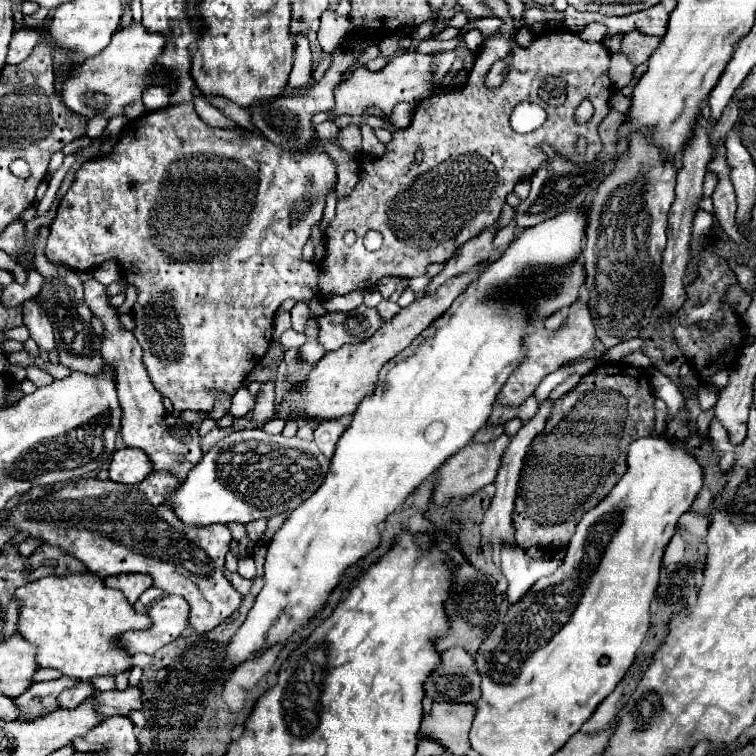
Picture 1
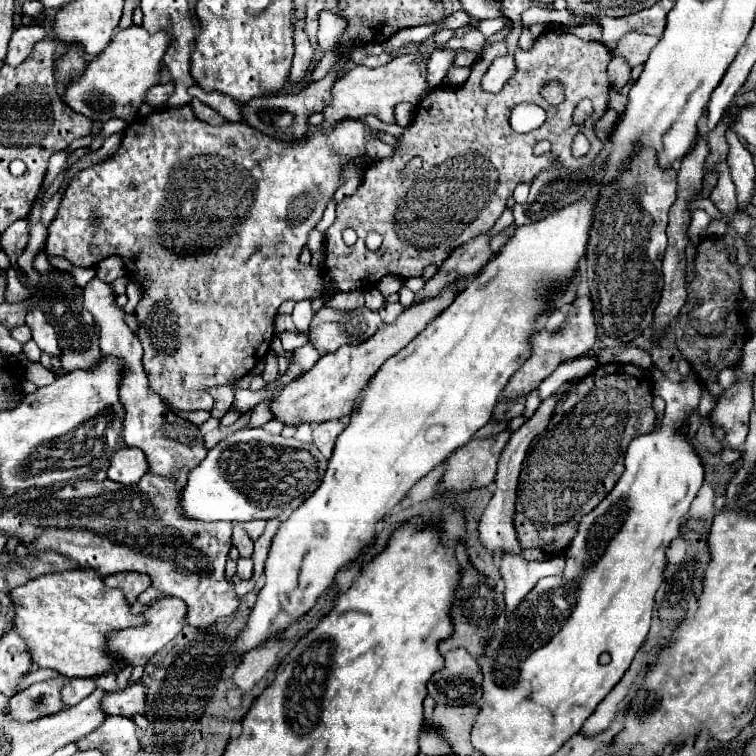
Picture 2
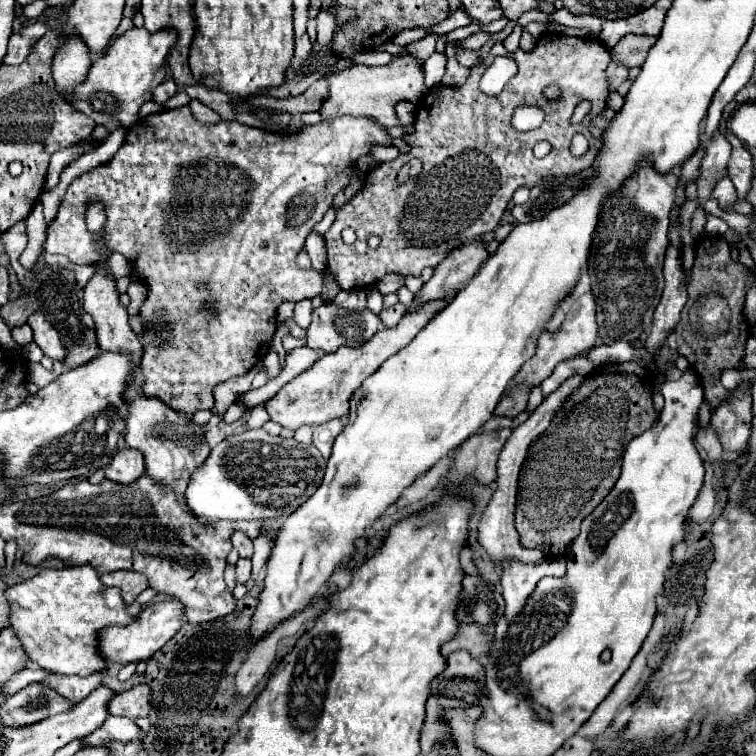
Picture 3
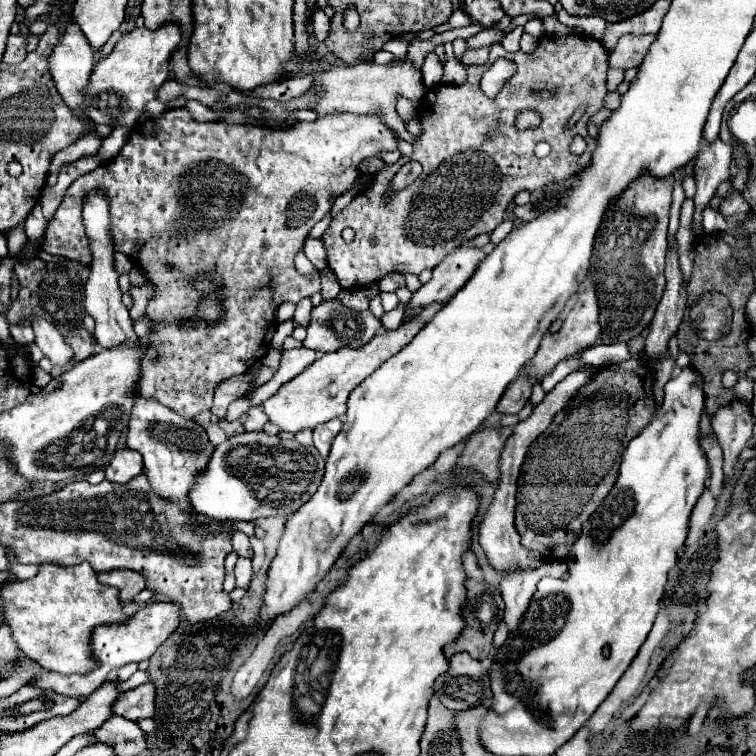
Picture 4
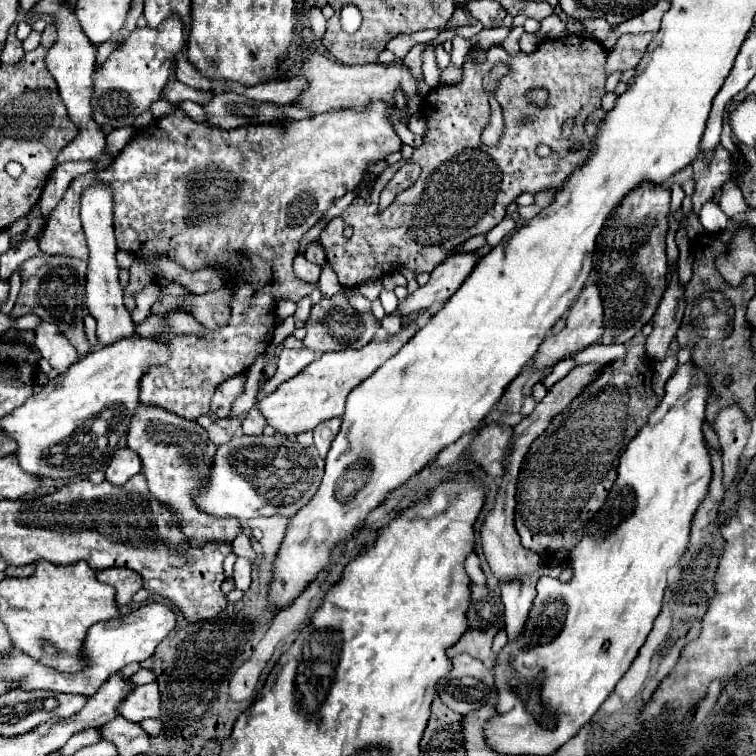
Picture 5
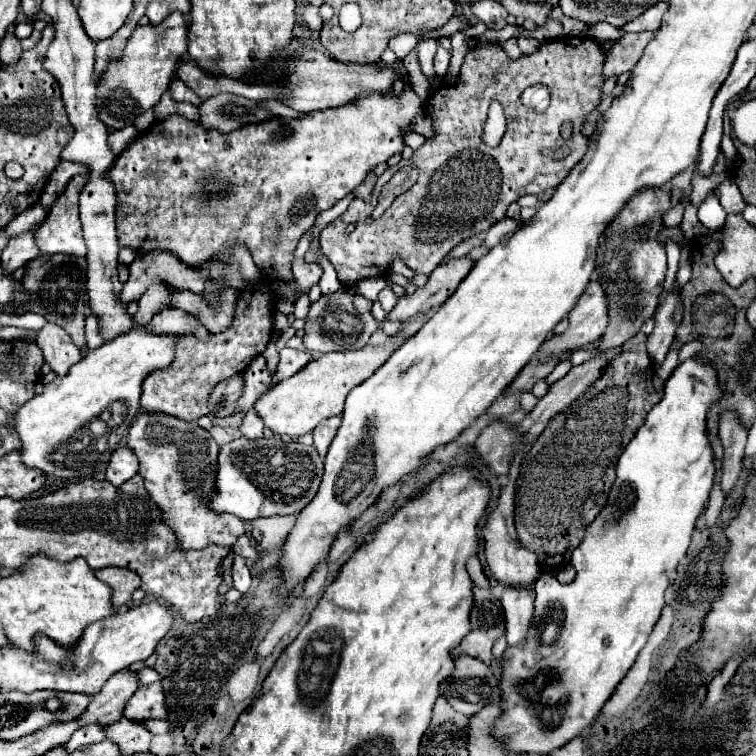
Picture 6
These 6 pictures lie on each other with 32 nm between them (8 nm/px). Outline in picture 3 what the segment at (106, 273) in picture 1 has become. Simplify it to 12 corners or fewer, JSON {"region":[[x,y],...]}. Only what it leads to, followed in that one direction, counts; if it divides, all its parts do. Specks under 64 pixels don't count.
{"region":[[120,254],[108,258],[114,278],[130,276],[128,260]]}

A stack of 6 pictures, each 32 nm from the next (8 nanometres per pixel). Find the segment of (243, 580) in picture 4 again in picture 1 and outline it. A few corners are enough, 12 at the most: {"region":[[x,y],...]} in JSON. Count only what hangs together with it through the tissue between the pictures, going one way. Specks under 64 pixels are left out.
{"region":[[252,556],[238,560],[238,574],[246,580],[256,578]]}

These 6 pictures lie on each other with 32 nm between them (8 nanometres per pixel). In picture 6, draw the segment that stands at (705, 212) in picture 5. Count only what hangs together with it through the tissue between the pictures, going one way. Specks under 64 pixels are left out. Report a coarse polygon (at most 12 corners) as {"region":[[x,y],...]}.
{"region":[[716,194],[698,208],[698,218],[708,230],[726,224],[726,212]]}

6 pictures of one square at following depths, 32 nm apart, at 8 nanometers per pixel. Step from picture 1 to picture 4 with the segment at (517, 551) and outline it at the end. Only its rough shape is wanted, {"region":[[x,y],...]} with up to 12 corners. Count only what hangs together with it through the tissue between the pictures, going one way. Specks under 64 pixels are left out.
{"region":[[566,562],[514,568],[502,576],[504,620],[520,624],[540,578],[562,578]]}

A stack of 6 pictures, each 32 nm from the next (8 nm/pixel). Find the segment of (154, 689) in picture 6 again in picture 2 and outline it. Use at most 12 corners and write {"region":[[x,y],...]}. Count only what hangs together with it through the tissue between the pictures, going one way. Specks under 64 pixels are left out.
{"region":[[130,684],[102,698],[106,716],[146,712],[146,688]]}

